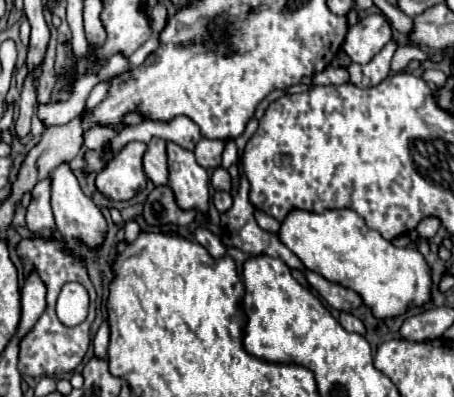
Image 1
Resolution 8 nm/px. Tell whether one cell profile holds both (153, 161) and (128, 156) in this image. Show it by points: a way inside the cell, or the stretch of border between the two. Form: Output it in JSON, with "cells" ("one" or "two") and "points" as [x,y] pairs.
{"cells":"two","points":[[147,144],[147,150],[144,154],[144,157],[142,158],[142,164],[145,175],[147,176],[148,180]]}

